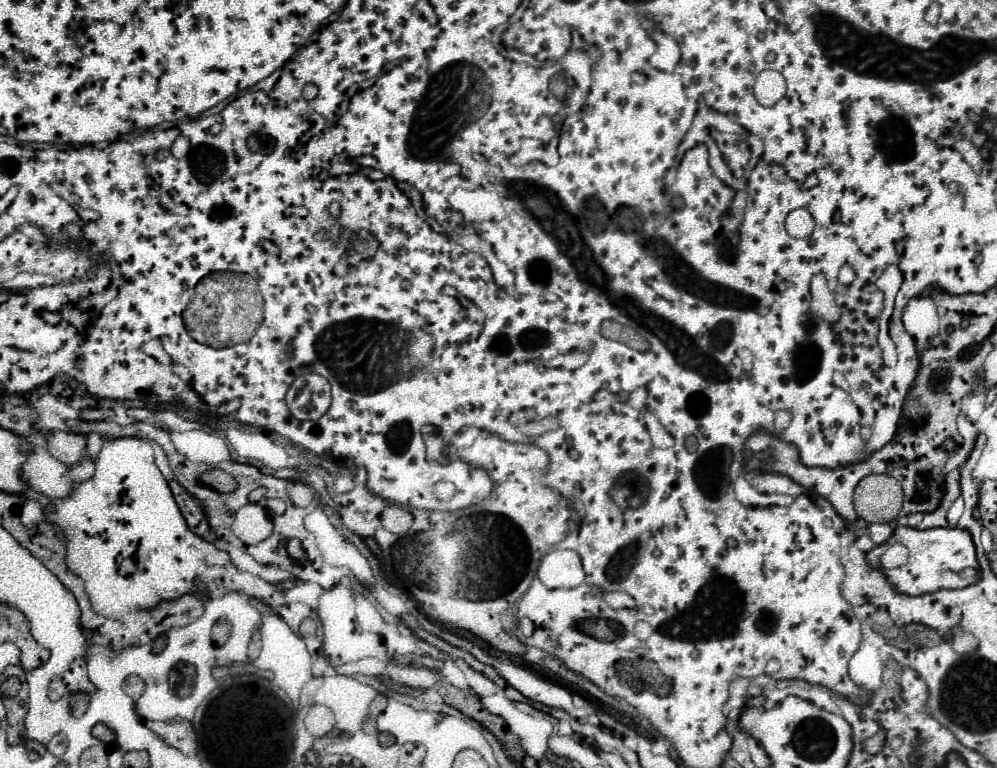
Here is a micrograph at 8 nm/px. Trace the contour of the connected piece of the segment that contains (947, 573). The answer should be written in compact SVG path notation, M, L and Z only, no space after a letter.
M898 526L888 544L904 544L910 550L910 558L906 566L894 568L894 570L884 570L888 576L890 584L902 594L918 596L918 594L932 594L938 590L956 590L956 588L966 588L972 586L974 580L970 572L962 572L966 568L978 568L976 560L976 546L972 542L972 534L962 528L930 528L926 532L918 532L916 528L910 526Z

